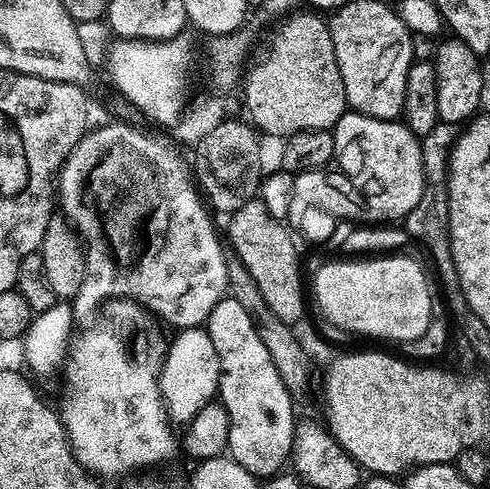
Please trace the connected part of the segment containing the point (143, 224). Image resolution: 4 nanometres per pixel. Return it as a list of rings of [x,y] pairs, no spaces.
[[[122,123],[110,124],[103,125],[100,129],[92,128],[79,140],[77,147],[71,152],[62,169],[59,170],[57,178],[57,201],[60,206],[63,204],[62,214],[79,233],[82,244],[86,248],[87,273],[84,275],[80,289],[74,295],[74,312],[80,318],[81,316],[87,317],[103,300],[106,302],[108,299],[126,299],[138,301],[148,314],[154,315],[160,322],[166,323],[168,326],[170,326],[169,324],[175,325],[176,330],[202,326],[213,311],[213,307],[217,307],[217,303],[228,296],[225,255],[221,255],[221,237],[220,234],[215,234],[215,225],[211,222],[210,217],[212,214],[193,180],[192,172],[188,168],[185,169],[184,163],[173,150],[166,149],[159,141],[143,141],[142,132],[144,130],[142,128]]]

